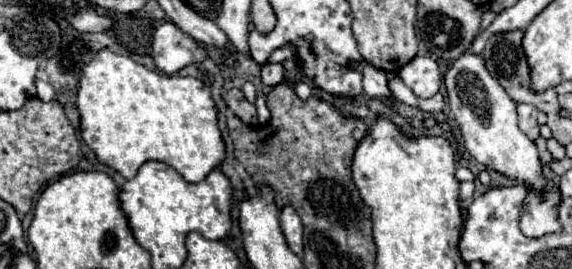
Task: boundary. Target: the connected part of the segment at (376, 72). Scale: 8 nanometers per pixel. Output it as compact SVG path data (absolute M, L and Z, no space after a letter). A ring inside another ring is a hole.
M354 63L354 69L356 71L362 71L362 87L368 95L372 97L388 97L392 99L392 93L388 91L388 85L386 85L386 73L382 69L376 69L374 65L370 63Z

